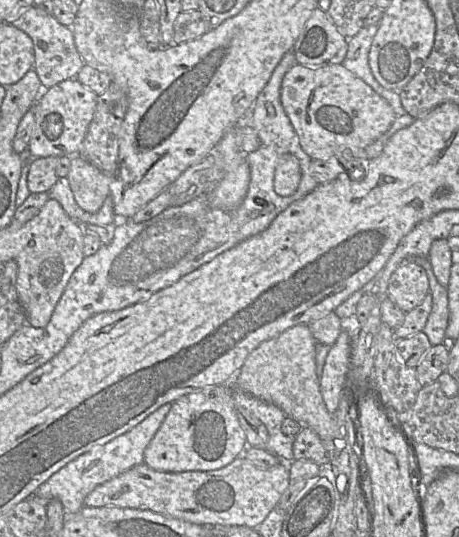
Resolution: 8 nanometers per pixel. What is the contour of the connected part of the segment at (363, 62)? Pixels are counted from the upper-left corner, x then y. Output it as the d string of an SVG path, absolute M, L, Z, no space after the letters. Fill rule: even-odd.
M364 25L356 35L348 38L348 50L342 65L356 74L376 92L385 89L390 93L394 93L401 103L399 91L390 90L381 86L375 79L369 66L368 55L373 39L378 31L378 25Z

